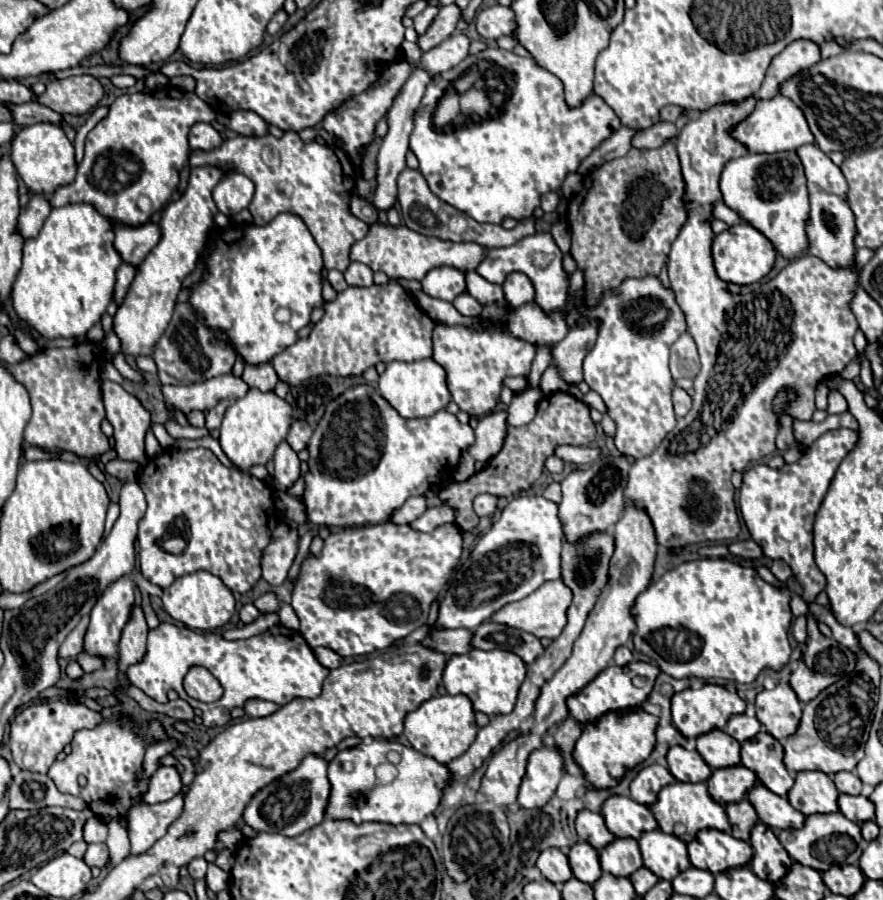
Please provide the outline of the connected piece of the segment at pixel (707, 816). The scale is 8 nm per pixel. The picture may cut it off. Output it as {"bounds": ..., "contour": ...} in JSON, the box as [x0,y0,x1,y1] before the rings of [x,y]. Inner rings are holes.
{"bounds":[650,781,730,841],"contour":[[[674,781],[670,785],[666,785],[660,793],[658,793],[658,799],[656,803],[650,807],[656,821],[658,821],[658,827],[672,835],[674,833],[674,825],[684,825],[686,827],[686,833],[684,833],[684,841],[692,841],[696,837],[698,831],[702,829],[718,829],[718,831],[726,831],[730,833],[730,823],[728,823],[728,815],[724,811],[722,805],[718,805],[704,783],[680,783],[680,781]]]}

